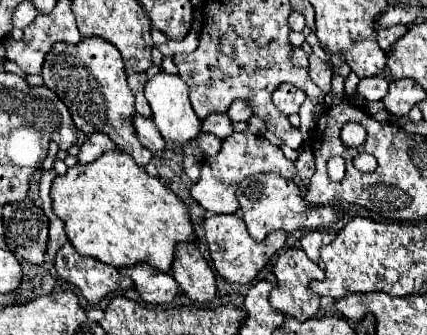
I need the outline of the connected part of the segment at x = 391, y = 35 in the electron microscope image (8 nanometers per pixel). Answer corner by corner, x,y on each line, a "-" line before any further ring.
394,25
394,27
380,27
376,33
378,33
378,43
380,43
380,47
386,51
386,53
390,53
392,51
392,47
394,47
394,43
404,35
408,31
408,27
406,25

